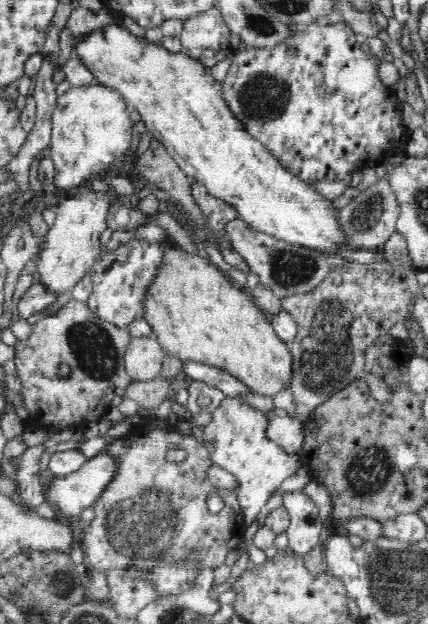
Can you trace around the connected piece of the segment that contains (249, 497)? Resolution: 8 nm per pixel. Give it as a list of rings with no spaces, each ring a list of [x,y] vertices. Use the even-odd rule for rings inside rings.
[[[229,398],[215,413],[213,420],[202,428],[203,444],[212,464],[216,464],[233,476],[233,490],[244,517],[245,526],[253,526],[267,500],[301,466],[301,453],[287,452],[271,442],[264,433],[268,418],[260,411]]]

